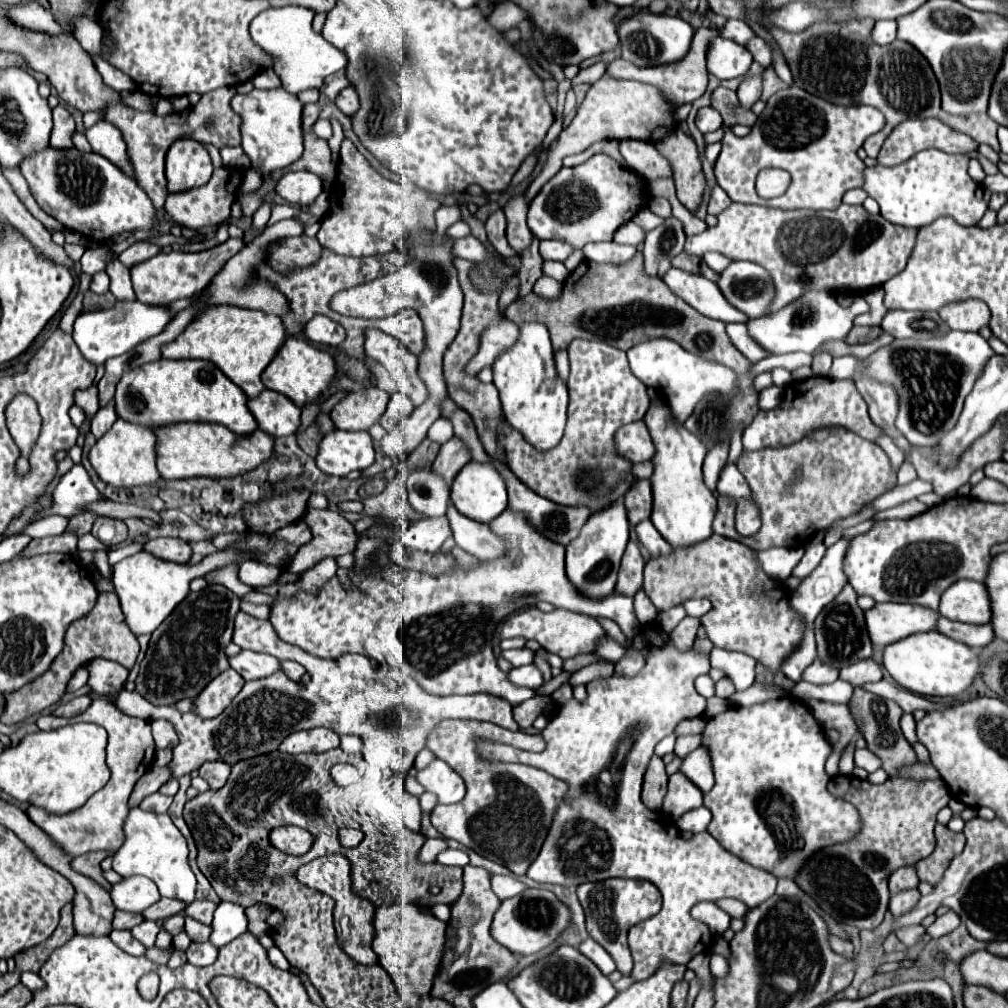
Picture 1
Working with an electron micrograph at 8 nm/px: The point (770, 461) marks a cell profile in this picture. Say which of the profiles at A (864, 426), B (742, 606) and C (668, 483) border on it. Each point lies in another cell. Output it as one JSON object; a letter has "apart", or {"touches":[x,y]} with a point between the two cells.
{"A":{"touches":[809,432]},"B":{"touches":[735,540]},"C":{"touches":[714,516]}}

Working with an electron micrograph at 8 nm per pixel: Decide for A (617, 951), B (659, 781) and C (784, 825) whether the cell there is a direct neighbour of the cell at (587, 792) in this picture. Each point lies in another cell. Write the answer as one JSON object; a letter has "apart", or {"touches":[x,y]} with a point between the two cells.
{"A":{"touches":[641,920]},"B":{"touches":[641,788]},"C":{"touches":[738,856]}}

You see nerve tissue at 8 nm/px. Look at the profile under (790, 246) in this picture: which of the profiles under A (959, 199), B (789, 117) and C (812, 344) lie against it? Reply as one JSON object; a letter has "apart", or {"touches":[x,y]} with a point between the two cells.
{"A":{"touches":[897,224]},"B":{"touches":[785,208]},"C":{"touches":[801,297]}}

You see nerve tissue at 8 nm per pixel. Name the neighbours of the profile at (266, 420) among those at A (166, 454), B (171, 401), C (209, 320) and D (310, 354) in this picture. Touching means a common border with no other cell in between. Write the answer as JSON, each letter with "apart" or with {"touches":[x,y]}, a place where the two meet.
{"A":{"touches":[266,432]},"B":{"touches":[252,414]},"C":{"touches":[258,395]},"D":{"touches":[285,395]}}

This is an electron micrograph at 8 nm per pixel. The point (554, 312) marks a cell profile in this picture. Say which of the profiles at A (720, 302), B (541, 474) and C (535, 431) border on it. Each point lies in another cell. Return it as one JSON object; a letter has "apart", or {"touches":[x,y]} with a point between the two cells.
{"A":{"touches":[690,305]},"B":{"touches":[596,340]},"C":{"touches":[547,329]}}

